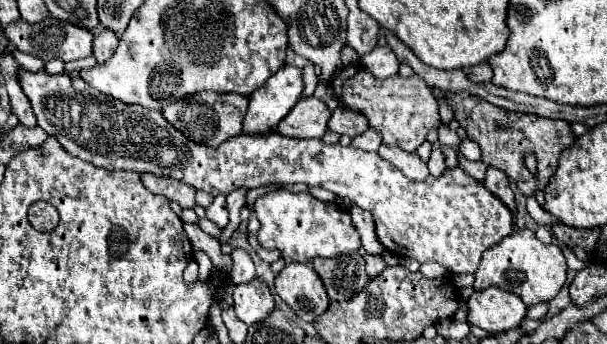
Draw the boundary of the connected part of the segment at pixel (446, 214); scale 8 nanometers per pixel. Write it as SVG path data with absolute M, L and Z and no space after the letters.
M18 69L18 81L28 101L32 103L38 125L52 137L64 145L64 149L96 167L104 169L130 169L136 173L154 173L164 177L174 177L192 185L194 189L202 189L206 193L228 195L238 187L264 187L270 183L290 185L290 183L306 183L310 187L324 187L338 197L352 199L358 207L372 213L376 223L378 241L388 251L398 251L400 257L412 257L418 263L436 261L452 273L474 273L482 253L496 245L502 237L506 237L514 227L514 215L506 209L496 197L474 177L470 177L460 167L446 169L442 177L428 177L422 183L414 183L404 177L394 165L378 157L378 153L360 151L352 145L326 145L322 139L292 139L278 133L270 135L238 135L230 141L222 143L218 149L210 149L206 145L190 143L182 133L164 121L160 111L144 109L140 105L126 105L104 93L96 91L80 77L70 77L66 73L48 75L46 71L26 71Z

